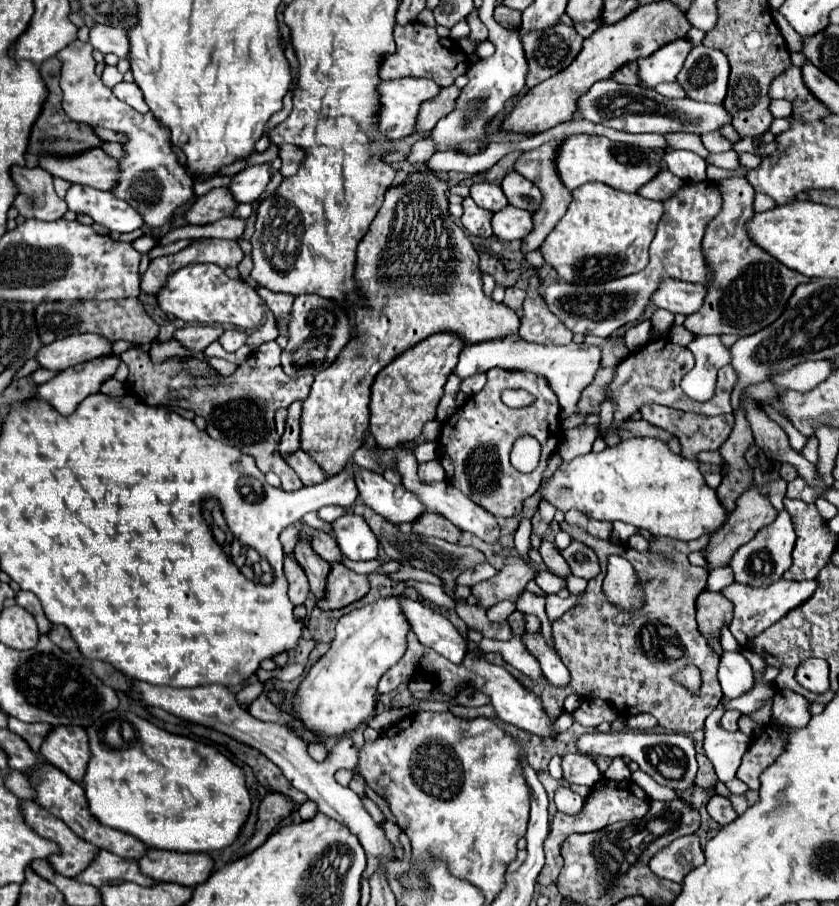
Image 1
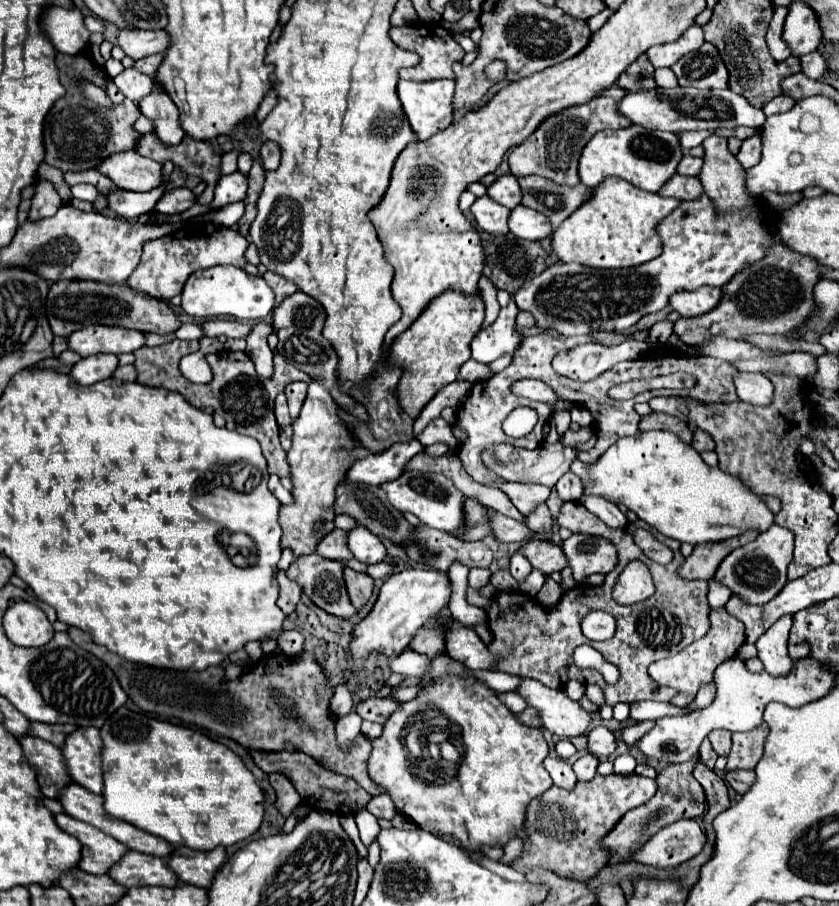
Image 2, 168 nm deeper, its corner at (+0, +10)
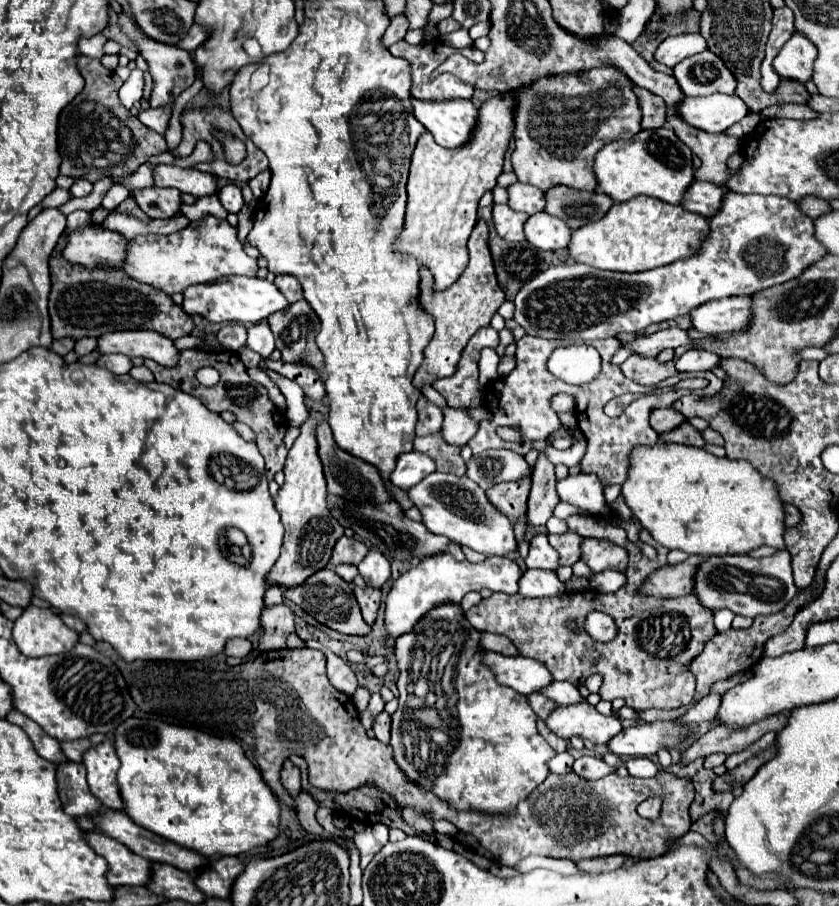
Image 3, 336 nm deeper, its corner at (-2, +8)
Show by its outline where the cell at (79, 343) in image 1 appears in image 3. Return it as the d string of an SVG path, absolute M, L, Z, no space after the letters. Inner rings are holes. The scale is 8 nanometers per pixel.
M127 330L127 332L109 332L99 338L97 350L101 354L125 354L129 358L149 358L161 366L173 368L177 362L179 350L175 344L161 336L159 332L149 330Z

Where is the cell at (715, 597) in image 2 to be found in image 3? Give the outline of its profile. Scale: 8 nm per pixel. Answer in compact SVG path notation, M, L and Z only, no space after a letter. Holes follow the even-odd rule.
M719 610L719 612L715 614L715 628L717 628L719 632L729 630L729 628L731 628L733 616L735 616L735 614L733 614L731 610Z

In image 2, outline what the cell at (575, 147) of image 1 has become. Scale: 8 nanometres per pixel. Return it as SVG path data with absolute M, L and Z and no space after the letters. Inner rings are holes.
M629 126L621 130L601 130L585 144L581 152L579 178L585 186L595 188L603 178L617 176L641 190L657 192L675 174L681 156L683 152L679 146L679 138L677 134L671 132L647 130L641 126Z

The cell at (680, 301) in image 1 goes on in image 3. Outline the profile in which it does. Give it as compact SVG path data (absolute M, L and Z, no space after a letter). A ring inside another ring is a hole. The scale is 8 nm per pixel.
M731 296L725 300L713 300L695 308L691 312L693 326L709 336L725 336L743 332L751 324L753 308L751 298L747 296Z

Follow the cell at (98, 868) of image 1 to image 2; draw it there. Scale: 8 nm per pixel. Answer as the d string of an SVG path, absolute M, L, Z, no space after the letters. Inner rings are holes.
M127 850L123 854L123 858L109 868L107 874L125 888L131 888L131 886L177 886L177 882L179 882L175 878L175 874L167 868L163 858L133 852L133 850Z

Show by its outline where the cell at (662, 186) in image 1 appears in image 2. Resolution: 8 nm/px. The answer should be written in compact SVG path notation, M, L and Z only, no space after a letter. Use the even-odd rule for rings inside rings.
M673 174L657 192L661 196L673 196L677 200L695 200L703 194L703 186L697 176L681 176Z

